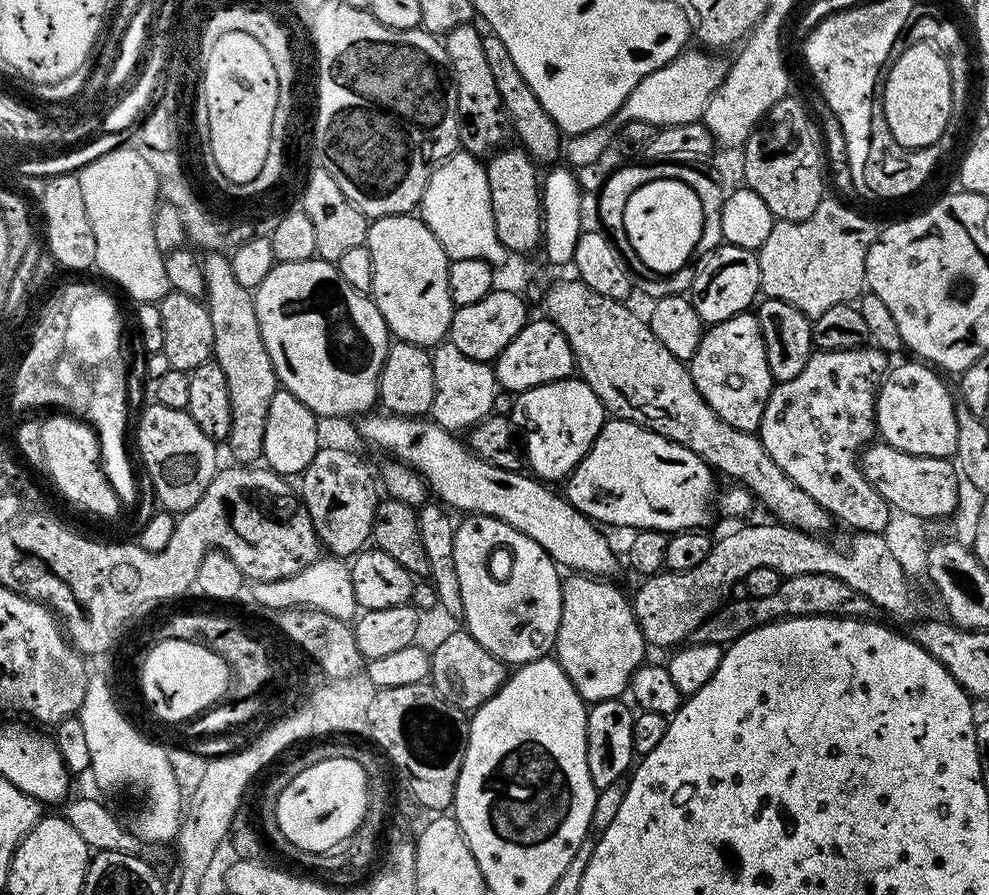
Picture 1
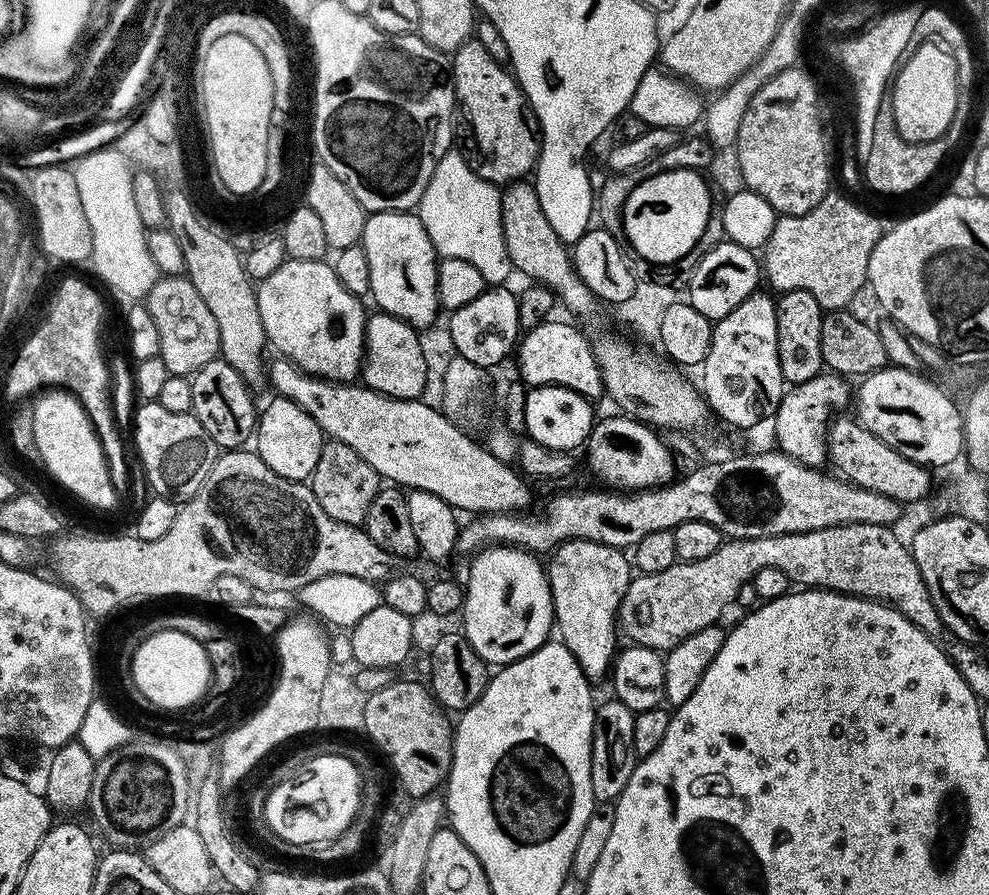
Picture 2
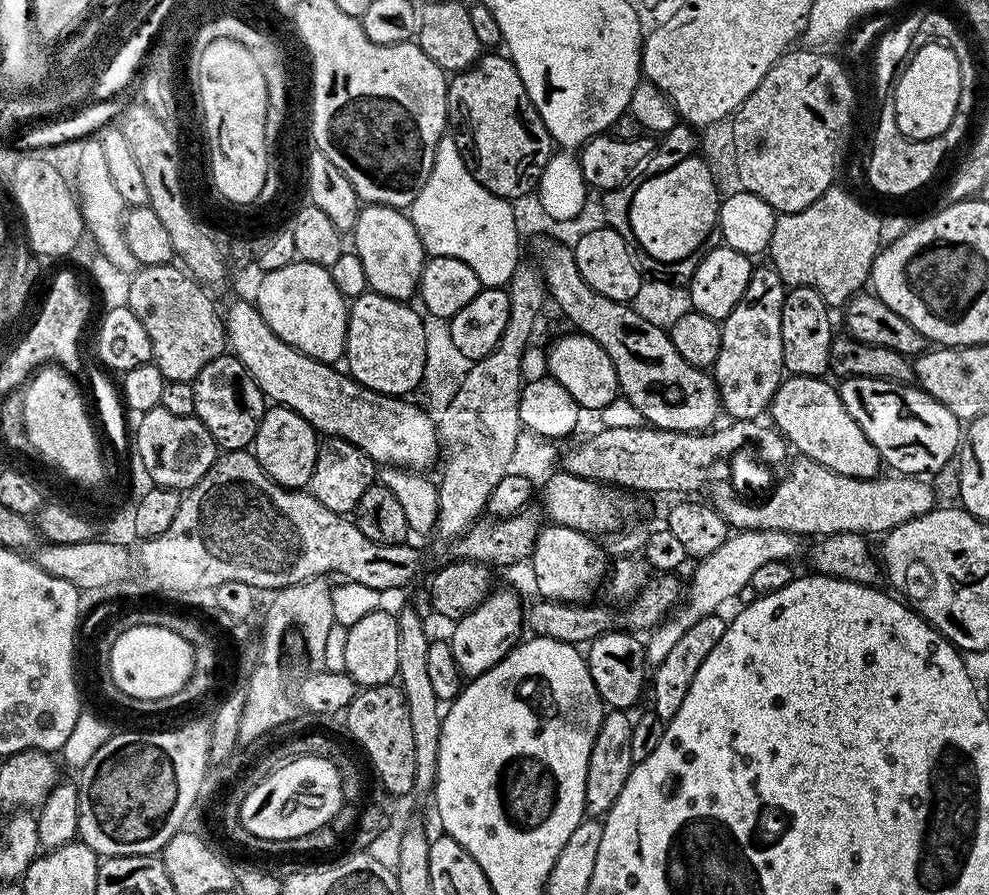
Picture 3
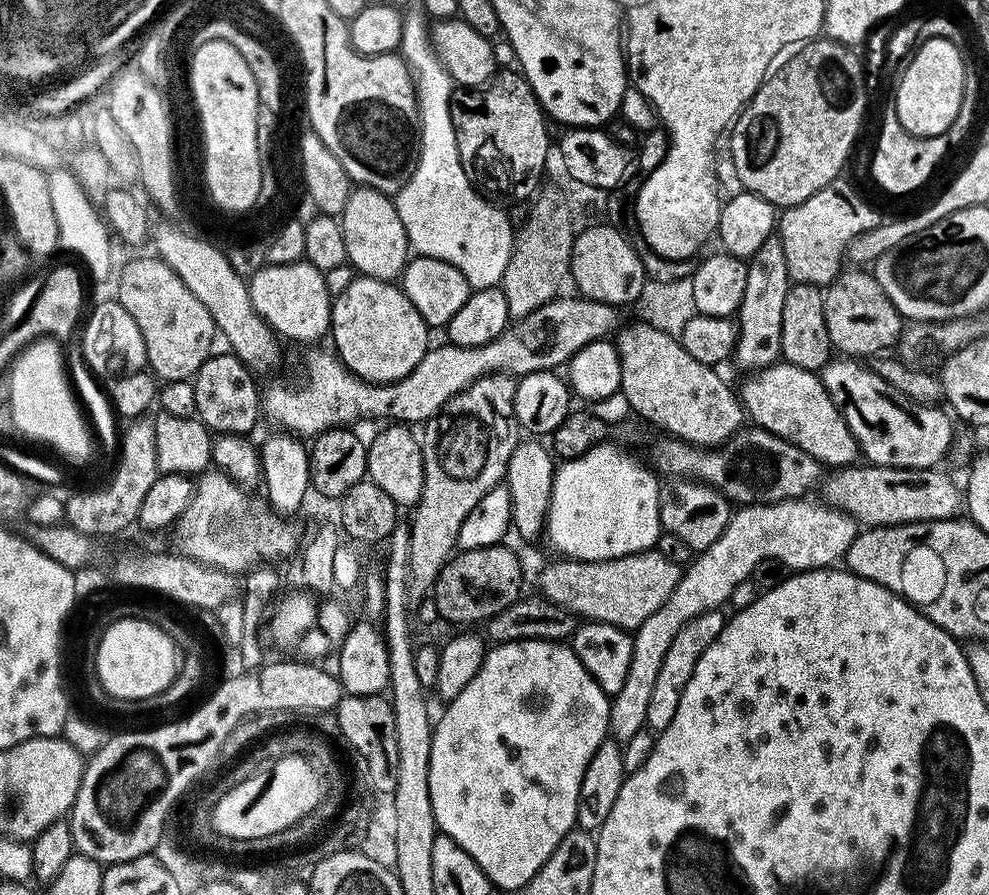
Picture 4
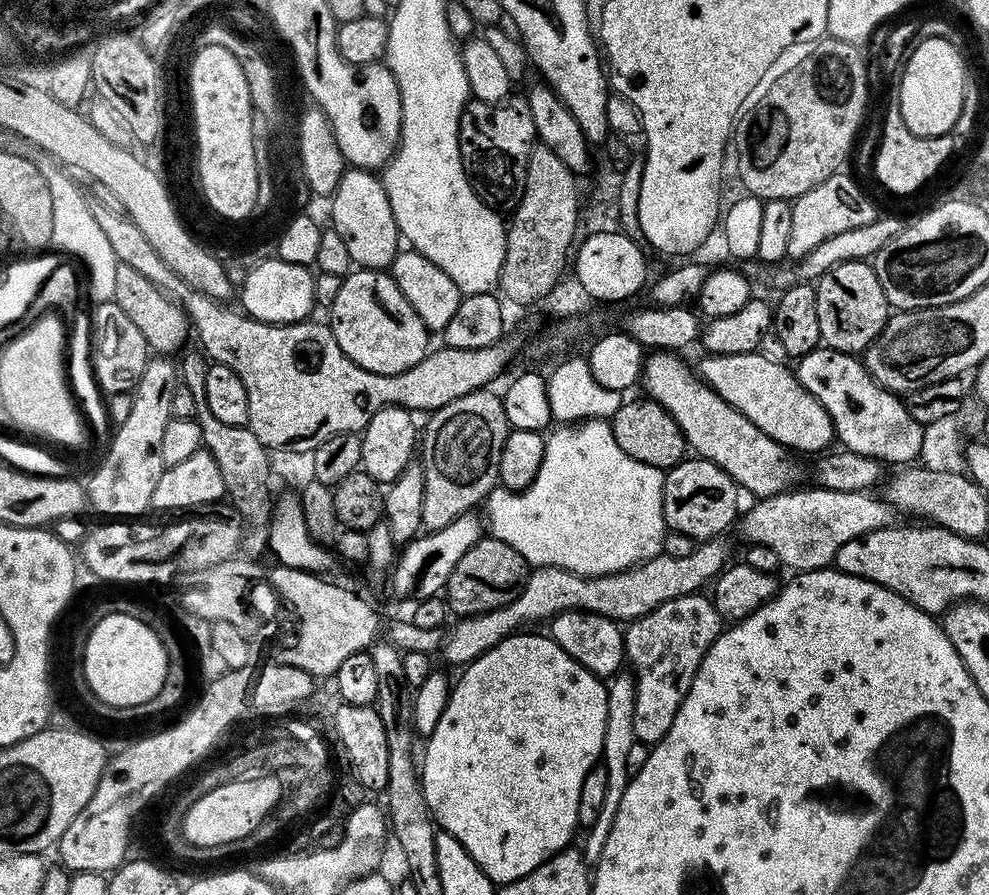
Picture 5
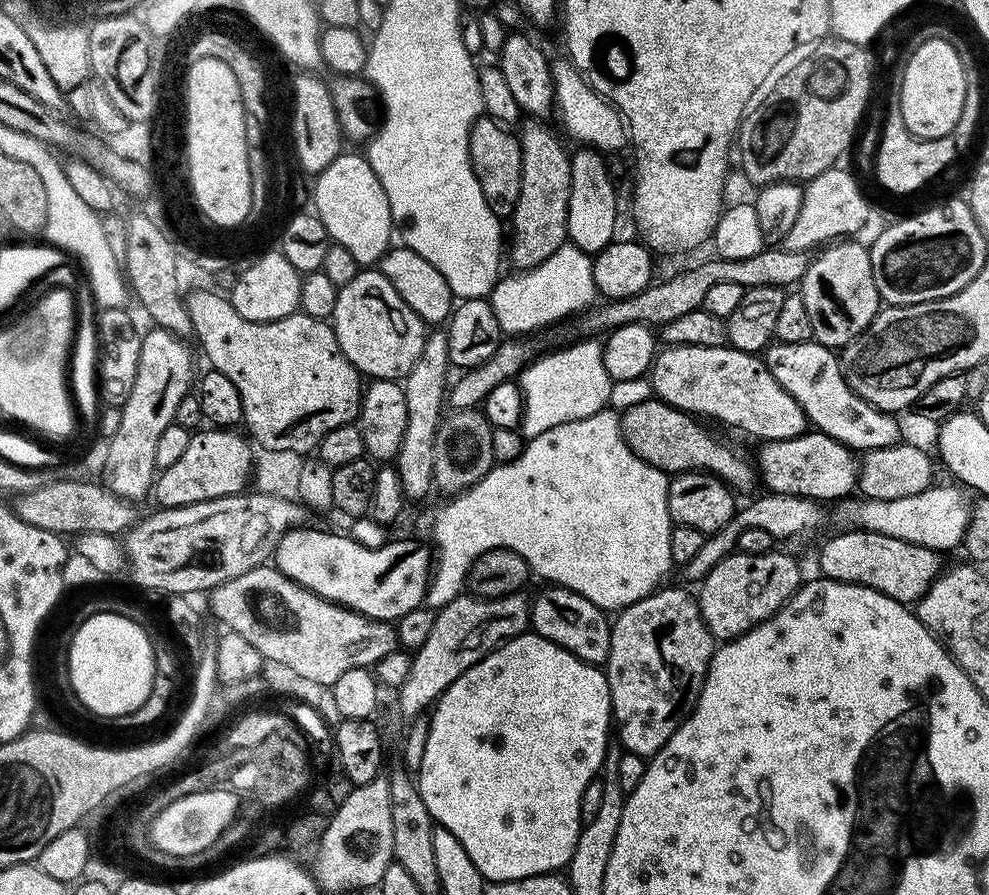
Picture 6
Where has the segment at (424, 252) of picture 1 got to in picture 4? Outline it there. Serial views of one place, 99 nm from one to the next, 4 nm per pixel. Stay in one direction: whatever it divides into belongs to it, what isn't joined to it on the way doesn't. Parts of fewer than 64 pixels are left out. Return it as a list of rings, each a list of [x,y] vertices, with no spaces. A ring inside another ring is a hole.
[[[353,187],[339,222],[346,238],[348,263],[359,275],[392,282],[403,273],[410,259],[410,245],[391,195],[373,188]]]

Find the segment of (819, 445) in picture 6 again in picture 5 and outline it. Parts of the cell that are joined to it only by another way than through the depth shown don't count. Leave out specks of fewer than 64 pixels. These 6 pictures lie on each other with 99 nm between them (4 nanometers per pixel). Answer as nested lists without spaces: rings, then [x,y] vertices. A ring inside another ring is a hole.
[[[649,351],[644,357],[642,388],[644,384],[645,390],[648,391],[645,392],[647,399],[662,405],[669,412],[670,418],[678,424],[678,429],[684,435],[687,447],[696,451],[693,453],[699,459],[714,462],[722,470],[726,470],[732,481],[745,493],[753,492],[753,497],[777,496],[779,492],[795,489],[801,483],[800,464],[796,461],[799,459],[784,445],[774,442],[774,438],[762,434],[762,430],[758,430],[758,426],[754,426],[754,422],[750,422],[746,414],[734,410],[734,406],[730,406],[730,402],[726,402],[713,388],[704,383],[693,369],[692,372],[688,369],[688,364],[682,357],[683,355],[675,352]]]

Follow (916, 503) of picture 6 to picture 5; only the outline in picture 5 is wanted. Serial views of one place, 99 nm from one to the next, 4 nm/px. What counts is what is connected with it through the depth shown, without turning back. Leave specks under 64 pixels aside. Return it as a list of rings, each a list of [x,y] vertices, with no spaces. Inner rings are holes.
[[[819,486],[804,487],[757,499],[756,505],[748,513],[743,513],[738,524],[748,544],[770,546],[770,550],[777,552],[785,569],[812,572],[815,568],[829,567],[846,542],[874,530],[891,528],[897,523],[894,509],[883,499],[876,497],[875,500],[868,492],[835,492]]]

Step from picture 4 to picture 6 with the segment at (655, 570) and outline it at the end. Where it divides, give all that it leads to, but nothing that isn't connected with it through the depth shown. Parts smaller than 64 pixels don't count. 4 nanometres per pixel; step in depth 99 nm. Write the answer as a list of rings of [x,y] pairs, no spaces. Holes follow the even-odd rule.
[[[768,492],[757,500],[752,500],[748,505],[741,507],[732,515],[732,520],[722,530],[711,533],[703,542],[702,550],[698,550],[695,558],[690,558],[688,564],[683,565],[682,572],[685,572],[693,582],[703,580],[722,558],[731,556],[736,551],[736,543],[742,535],[742,530],[770,530],[770,534],[777,542],[792,540],[795,536],[808,536],[824,524],[825,505],[818,500],[802,498],[801,496],[791,496],[790,494],[778,494]],[[523,591],[515,592],[502,598],[481,600],[478,596],[461,594],[439,609],[434,618],[434,630],[430,630],[426,642],[415,649],[412,656],[410,674],[398,690],[394,704],[407,718],[416,718],[427,713],[435,705],[449,686],[457,680],[470,666],[477,664],[493,648],[500,647],[505,640],[519,636],[530,628],[528,610],[529,597]]]

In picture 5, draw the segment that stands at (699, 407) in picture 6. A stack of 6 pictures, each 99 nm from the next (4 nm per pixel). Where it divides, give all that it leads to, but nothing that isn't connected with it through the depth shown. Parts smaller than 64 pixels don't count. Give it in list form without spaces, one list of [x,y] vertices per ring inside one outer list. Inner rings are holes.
[[[757,350],[733,356],[705,355],[705,360],[698,367],[698,375],[722,399],[730,402],[734,410],[746,414],[746,418],[750,418],[750,422],[754,422],[762,434],[774,438],[774,442],[784,445],[793,453],[820,454],[831,449],[831,444],[836,440],[836,427],[832,425],[830,414],[826,414],[822,402],[818,402],[818,398],[814,398],[814,394],[802,386],[791,367],[787,368],[762,353]]]

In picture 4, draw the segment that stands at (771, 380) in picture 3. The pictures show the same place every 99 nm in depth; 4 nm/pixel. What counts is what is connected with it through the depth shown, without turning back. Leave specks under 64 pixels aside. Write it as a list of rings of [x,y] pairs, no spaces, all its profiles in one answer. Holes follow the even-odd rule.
[[[772,235],[758,246],[758,250],[747,261],[746,294],[740,303],[738,313],[738,327],[736,329],[736,351],[734,361],[740,368],[745,368],[745,373],[755,374],[777,363],[781,359],[782,350],[782,306],[786,303],[786,294],[790,287],[790,277],[786,266],[786,253],[782,250],[779,235]]]

